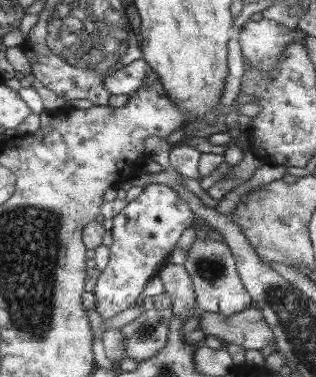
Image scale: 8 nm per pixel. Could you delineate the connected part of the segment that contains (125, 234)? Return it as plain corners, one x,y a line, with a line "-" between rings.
149,184
112,218
112,244
108,248
107,265
100,271
93,289
95,311
102,321
135,305
146,282
157,275
160,264
168,262
170,252
194,217
190,206
176,191
166,185

